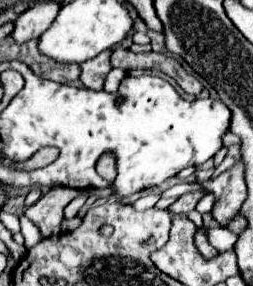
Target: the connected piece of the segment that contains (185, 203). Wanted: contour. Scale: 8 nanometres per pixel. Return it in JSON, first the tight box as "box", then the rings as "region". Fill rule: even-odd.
{"box":[169,191,203,215],"region":[[[191,191],[191,193],[185,193],[185,195],[181,195],[181,197],[169,207],[169,211],[171,211],[173,215],[189,213],[191,209],[195,209],[195,205],[199,203],[201,197],[203,197],[203,191]]]}

